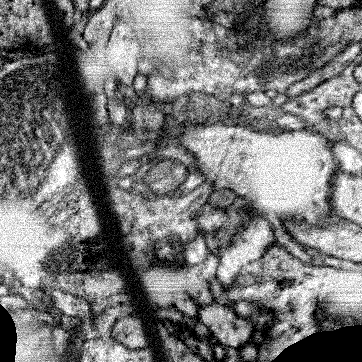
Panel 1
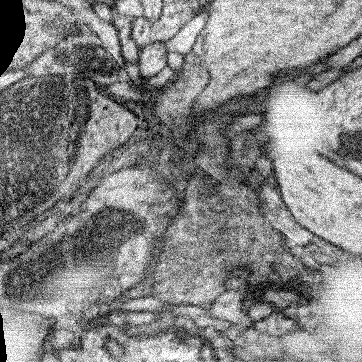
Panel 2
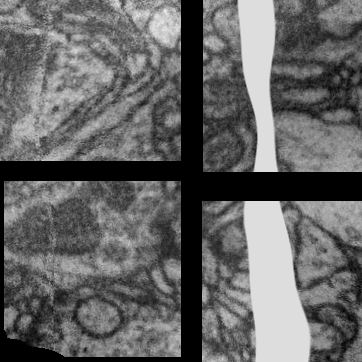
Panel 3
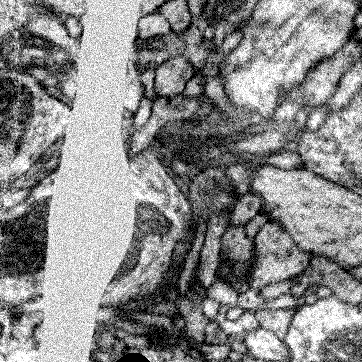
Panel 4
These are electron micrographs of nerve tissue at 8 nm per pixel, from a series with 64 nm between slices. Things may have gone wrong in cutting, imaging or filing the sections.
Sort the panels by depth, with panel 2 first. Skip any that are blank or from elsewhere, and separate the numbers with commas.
2, 4, 3, 1

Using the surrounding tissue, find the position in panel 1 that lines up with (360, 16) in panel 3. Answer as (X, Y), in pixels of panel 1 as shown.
(282, 44)

